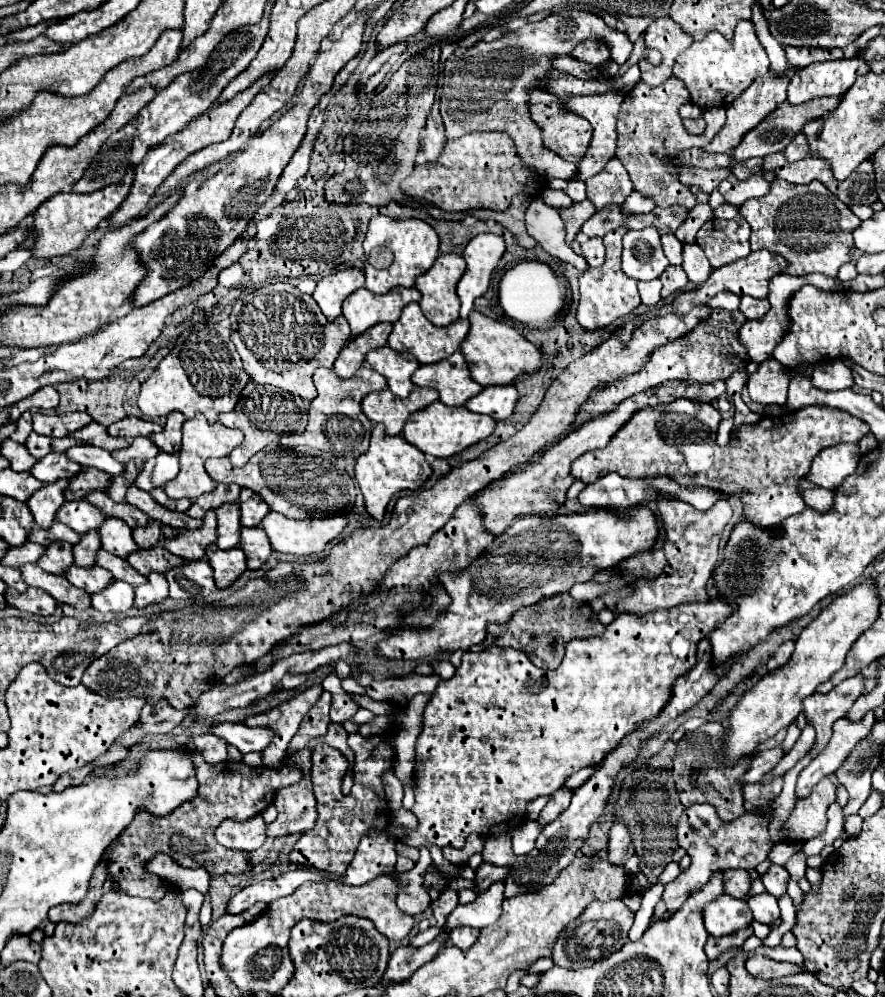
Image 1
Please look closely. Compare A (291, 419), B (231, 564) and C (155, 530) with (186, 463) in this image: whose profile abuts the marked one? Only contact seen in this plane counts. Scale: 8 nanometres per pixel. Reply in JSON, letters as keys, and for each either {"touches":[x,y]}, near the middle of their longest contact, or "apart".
{"A":{"touches":[233,428]},"B":"apart","C":"apart"}

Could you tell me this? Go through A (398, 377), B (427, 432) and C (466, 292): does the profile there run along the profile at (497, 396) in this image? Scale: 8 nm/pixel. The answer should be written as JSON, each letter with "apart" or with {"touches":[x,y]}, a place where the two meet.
{"A":"apart","B":{"touches":[480,413]},"C":"apart"}

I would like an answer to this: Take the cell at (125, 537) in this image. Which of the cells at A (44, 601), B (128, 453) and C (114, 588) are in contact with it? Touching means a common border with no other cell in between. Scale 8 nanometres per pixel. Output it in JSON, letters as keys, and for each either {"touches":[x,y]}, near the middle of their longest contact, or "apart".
{"A":"apart","B":"apart","C":"apart"}

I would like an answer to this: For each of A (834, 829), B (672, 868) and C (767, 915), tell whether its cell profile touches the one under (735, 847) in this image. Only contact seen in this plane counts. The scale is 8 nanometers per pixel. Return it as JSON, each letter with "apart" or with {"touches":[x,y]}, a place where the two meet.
{"A":"apart","B":{"touches":[673,879]},"C":"apart"}

